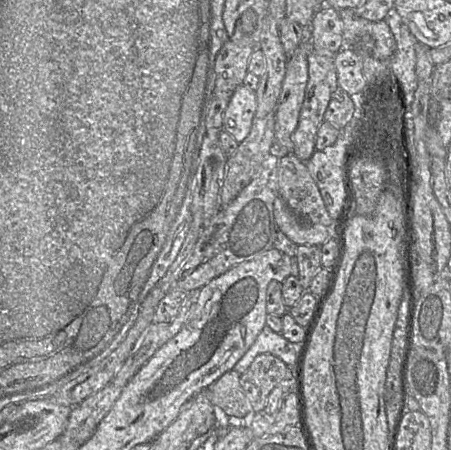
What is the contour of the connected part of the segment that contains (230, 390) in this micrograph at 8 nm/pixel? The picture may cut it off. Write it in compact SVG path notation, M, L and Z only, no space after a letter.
M234 370L224 373L208 390L213 406L221 408L227 415L244 418L255 414L241 385L240 374Z

